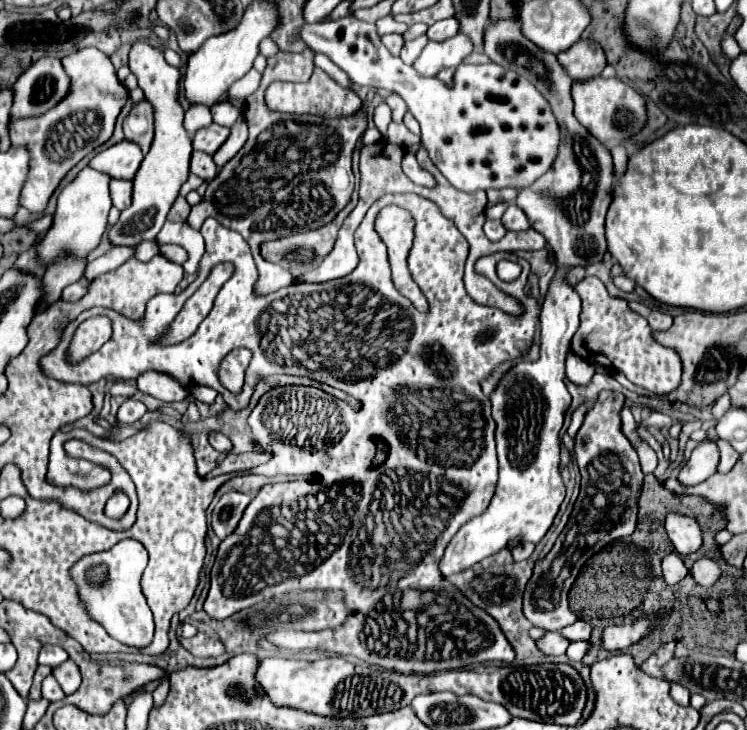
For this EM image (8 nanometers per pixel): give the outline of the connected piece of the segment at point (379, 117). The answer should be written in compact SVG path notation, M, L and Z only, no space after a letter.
M380 103L380 105L374 109L374 123L376 123L376 127L378 127L378 131L380 131L382 135L386 133L390 121L392 121L392 111L390 111L390 107L388 107L386 103Z

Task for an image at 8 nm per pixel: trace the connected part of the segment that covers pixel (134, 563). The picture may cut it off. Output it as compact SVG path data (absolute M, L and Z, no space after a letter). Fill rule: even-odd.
M124 539L116 547L104 551L104 553L96 553L96 555L88 555L88 557L80 559L72 569L79 596L90 617L100 623L111 637L125 645L132 645L132 647L150 645L152 635L154 635L152 611L148 609L146 599L140 591L142 567L138 569L138 559L140 559L140 563L144 561L142 559L144 555L140 551L144 551L140 543L136 543L132 539ZM134 545L136 545L136 553L132 549ZM96 565L108 567L106 579L102 581L100 587L94 587L88 581L88 571Z

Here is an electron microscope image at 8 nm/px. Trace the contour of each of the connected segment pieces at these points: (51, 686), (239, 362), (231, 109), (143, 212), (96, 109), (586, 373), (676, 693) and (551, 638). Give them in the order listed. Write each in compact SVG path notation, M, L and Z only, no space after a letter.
M50 673L50 675L44 679L44 683L42 683L42 697L46 697L48 701L60 701L60 699L66 697L64 691L62 691L62 687L58 685L58 681L54 679L52 673Z
M236 349L232 351L220 365L220 381L226 389L230 389L232 393L240 393L242 385L244 385L244 371L250 363L250 351L248 349Z
M222 101L222 103L212 105L212 117L214 117L214 123L220 123L224 127L232 127L238 121L240 111L234 105L230 105L228 101Z
M134 45L128 55L130 71L138 79L138 87L144 91L146 101L154 107L154 121L156 121L156 135L150 145L148 155L144 157L136 177L134 177L134 195L132 205L120 213L116 225L108 227L106 237L110 245L138 245L142 241L154 241L158 231L162 229L166 215L172 203L178 197L180 187L186 183L190 175L190 155L192 155L192 141L188 131L184 129L184 109L178 101L180 97L180 71L166 63L164 55L150 47L150 45Z
M96 47L74 51L62 59L72 79L72 89L56 107L36 119L20 119L10 123L12 145L24 145L30 153L30 173L20 193L20 205L30 213L44 213L48 199L64 179L64 175L88 153L106 143L114 133L116 117L126 103L128 91L116 77L108 55Z
M569 352L565 361L566 377L576 385L588 385L594 375L595 367L586 363L588 361Z
M672 683L672 699L680 705L688 705L690 703L690 693L688 693L688 689L680 687L678 683Z
M558 631L546 633L536 643L542 649L542 653L546 653L546 655L564 655L566 649L568 649L568 645L570 645L570 641L566 637L562 637Z

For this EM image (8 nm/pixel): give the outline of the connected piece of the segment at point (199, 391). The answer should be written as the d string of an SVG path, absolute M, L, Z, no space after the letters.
M196 385L196 389L190 389L190 393L192 393L196 399L204 401L204 403L212 403L214 397L218 395L212 387L202 387L202 385Z

